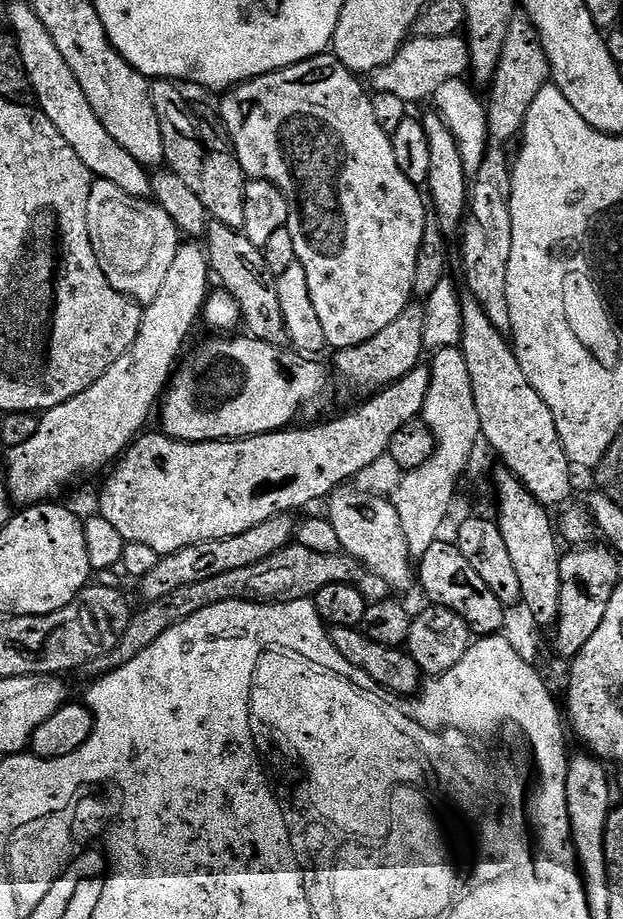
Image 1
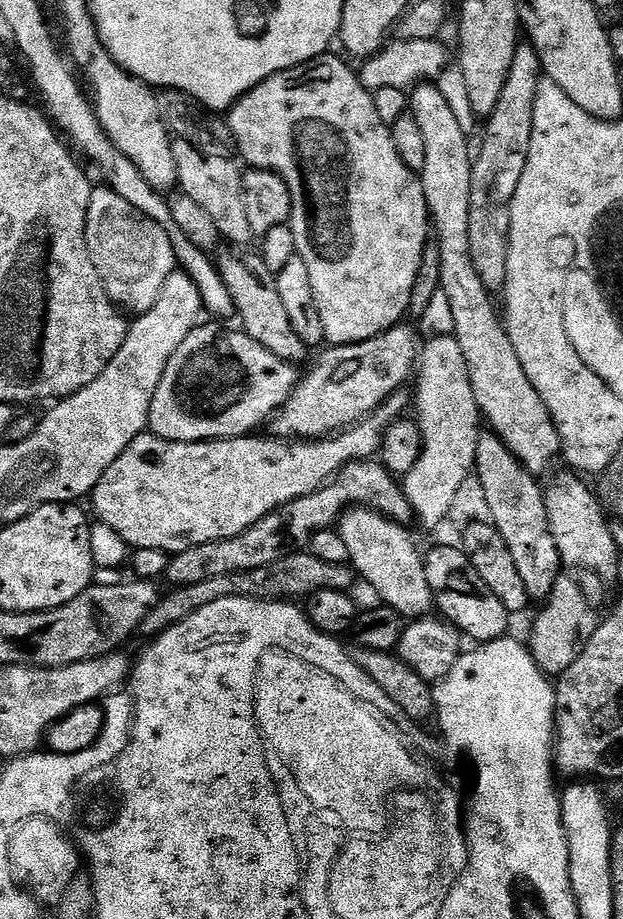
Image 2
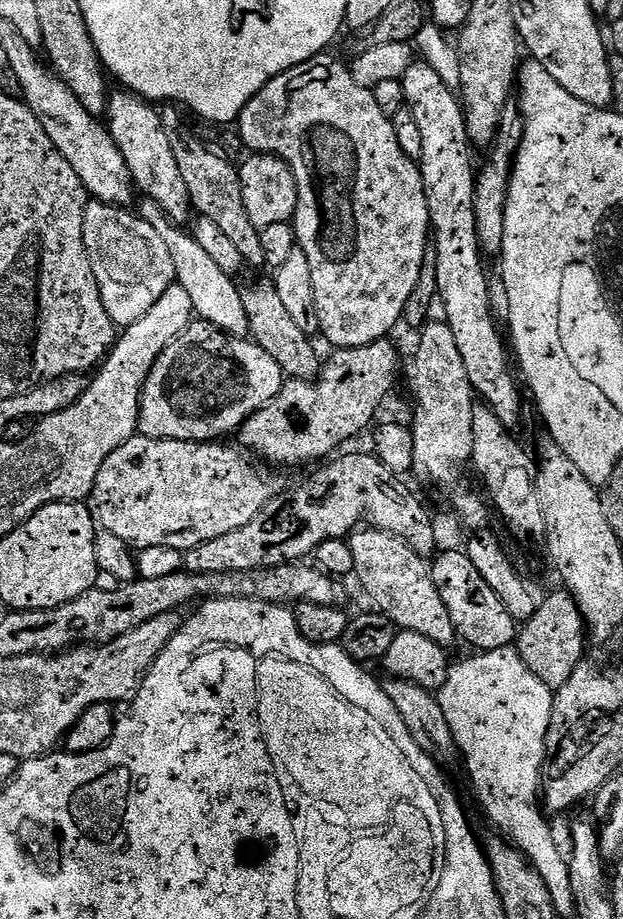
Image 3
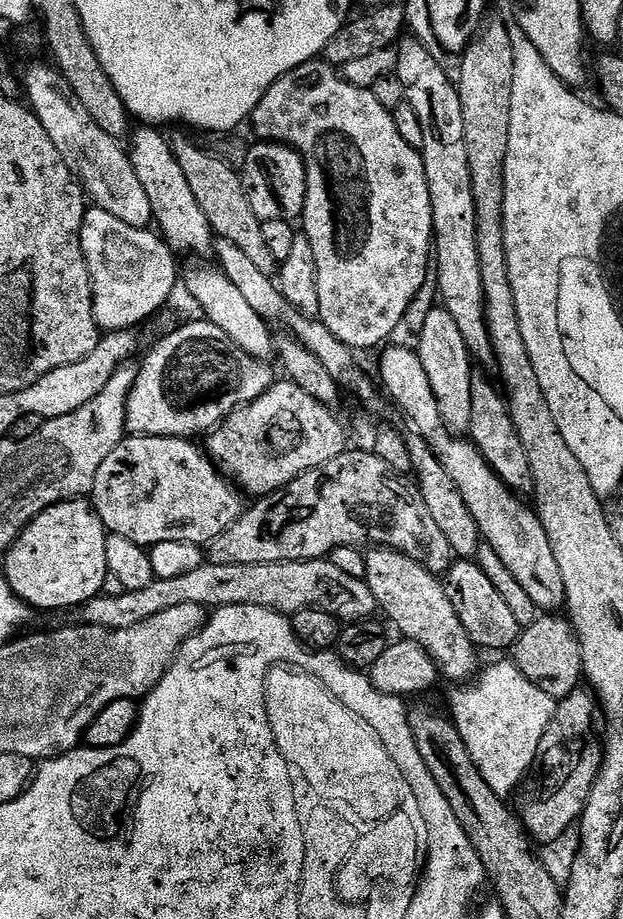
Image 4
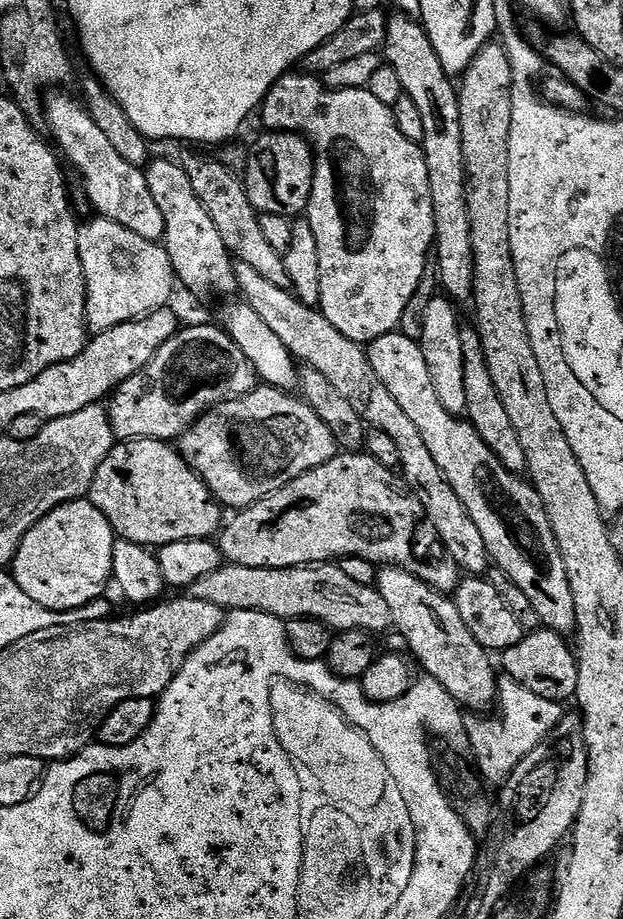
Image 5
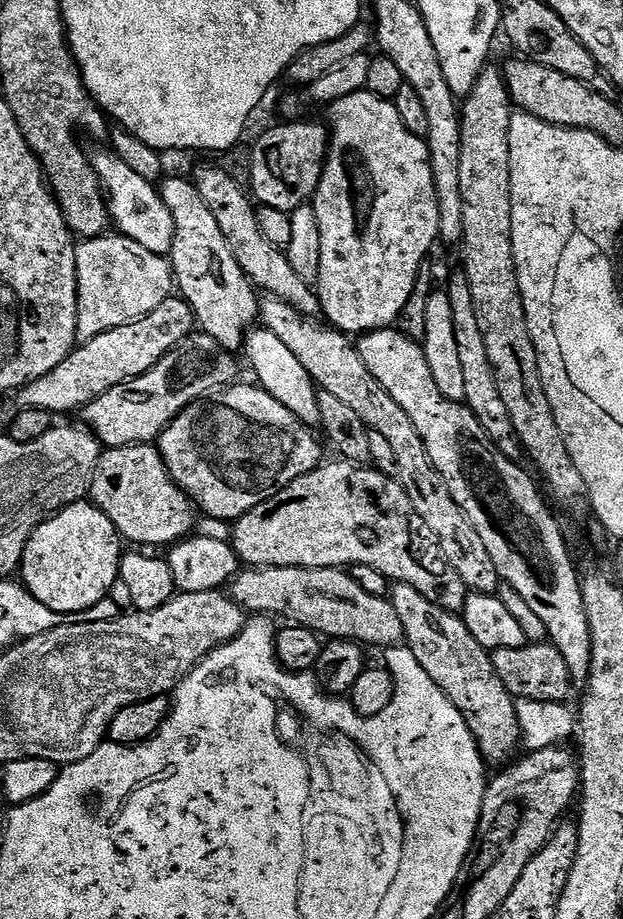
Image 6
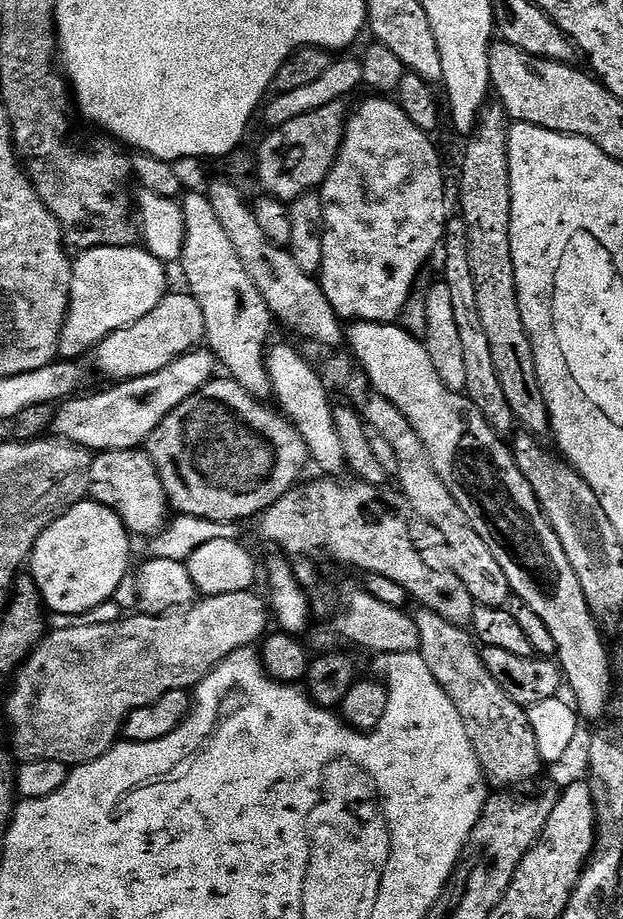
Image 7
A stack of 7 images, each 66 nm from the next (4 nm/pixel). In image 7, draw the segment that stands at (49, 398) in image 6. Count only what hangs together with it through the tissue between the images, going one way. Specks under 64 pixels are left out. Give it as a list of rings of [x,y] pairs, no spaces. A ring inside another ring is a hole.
[[[169,291],[146,314],[146,318],[138,318],[130,326],[122,326],[122,330],[114,330],[94,349],[96,356],[96,368],[104,376],[109,376],[109,381],[119,382],[122,380],[133,380],[154,374],[170,362],[174,362],[182,354],[201,347],[204,340],[206,322],[202,306],[187,291]]]

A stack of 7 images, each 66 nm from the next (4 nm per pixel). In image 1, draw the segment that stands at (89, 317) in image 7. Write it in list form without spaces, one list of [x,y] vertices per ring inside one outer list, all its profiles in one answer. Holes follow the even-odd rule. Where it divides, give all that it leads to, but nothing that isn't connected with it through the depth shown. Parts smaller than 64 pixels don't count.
[[[96,180],[86,206],[86,230],[110,286],[141,306],[152,304],[182,243],[170,214],[151,199],[139,200],[126,190],[118,190],[114,182]]]

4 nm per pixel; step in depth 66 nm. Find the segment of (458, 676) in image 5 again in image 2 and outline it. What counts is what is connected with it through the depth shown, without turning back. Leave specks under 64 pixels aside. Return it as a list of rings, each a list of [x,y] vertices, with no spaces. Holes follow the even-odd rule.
[[[363,506],[347,509],[338,521],[338,531],[346,542],[348,564],[357,577],[365,580],[384,599],[381,601],[402,618],[424,618],[433,611],[434,601],[430,582],[426,582],[424,556],[416,549],[416,540],[408,530],[398,521]]]

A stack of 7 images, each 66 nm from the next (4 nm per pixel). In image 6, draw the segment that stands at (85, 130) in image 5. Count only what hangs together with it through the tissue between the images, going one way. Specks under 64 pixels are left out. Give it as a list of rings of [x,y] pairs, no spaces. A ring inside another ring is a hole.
[[[111,150],[93,155],[91,161],[100,184],[104,187],[108,215],[115,231],[138,242],[138,246],[146,246],[150,254],[167,257],[174,242],[174,218],[170,210],[166,210],[166,202],[162,202],[157,185],[134,174],[134,170],[130,170],[130,166],[126,166],[126,162],[122,162],[122,158],[118,158]]]

